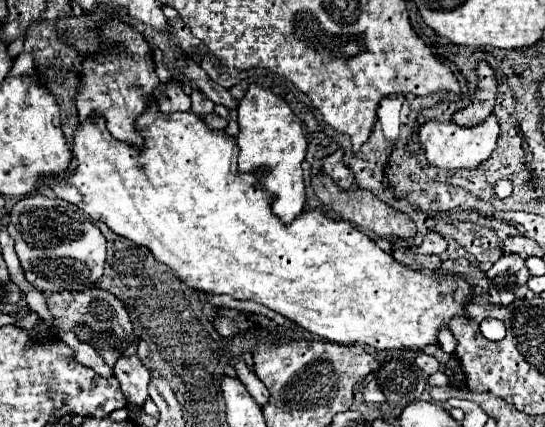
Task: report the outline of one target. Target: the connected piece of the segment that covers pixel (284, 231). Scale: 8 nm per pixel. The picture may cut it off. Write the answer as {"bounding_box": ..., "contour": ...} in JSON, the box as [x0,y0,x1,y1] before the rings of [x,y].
{"bounding_box":[52,100,470,350],"contour":[[[156,100],[150,102],[148,110],[136,120],[136,128],[144,138],[144,148],[136,150],[132,146],[126,146],[124,142],[114,140],[102,118],[88,118],[86,124],[78,126],[78,132],[74,136],[74,144],[72,144],[72,152],[76,158],[76,170],[72,176],[68,178],[56,178],[52,180],[52,190],[56,192],[58,198],[68,200],[70,204],[78,206],[80,210],[84,210],[90,218],[104,222],[112,232],[136,242],[138,246],[146,246],[154,258],[162,264],[166,264],[168,268],[172,268],[178,278],[200,292],[208,292],[208,294],[228,294],[236,300],[252,300],[258,302],[286,318],[290,318],[292,322],[296,322],[300,328],[322,336],[326,340],[332,340],[336,344],[366,344],[372,346],[376,350],[424,350],[428,344],[436,344],[436,336],[442,328],[448,328],[448,322],[454,316],[466,316],[466,306],[468,306],[468,296],[470,296],[470,286],[465,280],[452,276],[442,276],[430,270],[410,270],[406,266],[402,266],[400,262],[396,262],[390,254],[382,252],[374,240],[370,240],[366,234],[362,234],[360,230],[356,230],[352,224],[348,222],[338,222],[332,218],[326,218],[322,212],[314,210],[314,212],[302,212],[292,224],[284,226],[270,210],[270,198],[268,194],[258,186],[258,178],[254,178],[254,174],[240,174],[238,172],[238,146],[236,146],[236,138],[228,136],[224,130],[210,130],[202,118],[194,116],[192,112],[176,112],[176,114],[162,114],[158,112],[158,104]]]}

